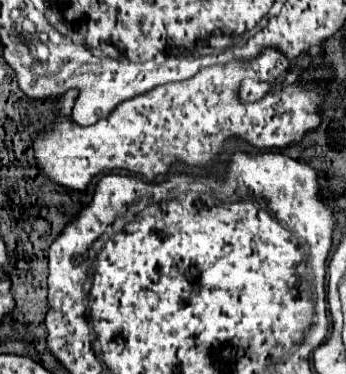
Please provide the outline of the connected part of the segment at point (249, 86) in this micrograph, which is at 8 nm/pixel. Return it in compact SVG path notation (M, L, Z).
M242 80L242 86L238 90L240 102L256 102L264 98L272 90L272 82L260 82L260 80Z

